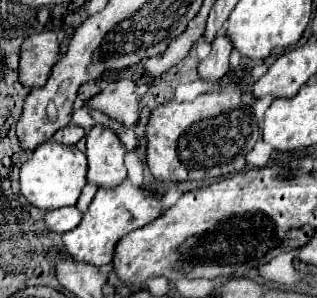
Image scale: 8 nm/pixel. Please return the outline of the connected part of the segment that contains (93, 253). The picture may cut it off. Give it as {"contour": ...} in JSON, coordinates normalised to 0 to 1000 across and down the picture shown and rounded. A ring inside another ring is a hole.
{"contour":[[[404,601],[353,641],[315,634],[297,654],[259,742],[233,768],[196,782],[202,849],[221,869],[240,869],[259,883],[290,883],[297,896],[341,889],[341,883],[353,883],[353,842],[360,842],[372,802],[385,802],[397,782],[410,782],[435,762],[454,762],[461,748],[473,748],[498,721],[505,721],[498,668],[473,668],[461,641],[416,628],[416,614]]]}

